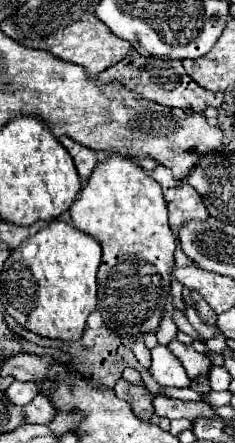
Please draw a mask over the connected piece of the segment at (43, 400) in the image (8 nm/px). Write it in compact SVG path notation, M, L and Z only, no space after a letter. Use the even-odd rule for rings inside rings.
M36 395L32 399L32 403L22 407L22 411L24 411L26 423L30 423L30 425L48 425L56 415L56 409L44 395Z

